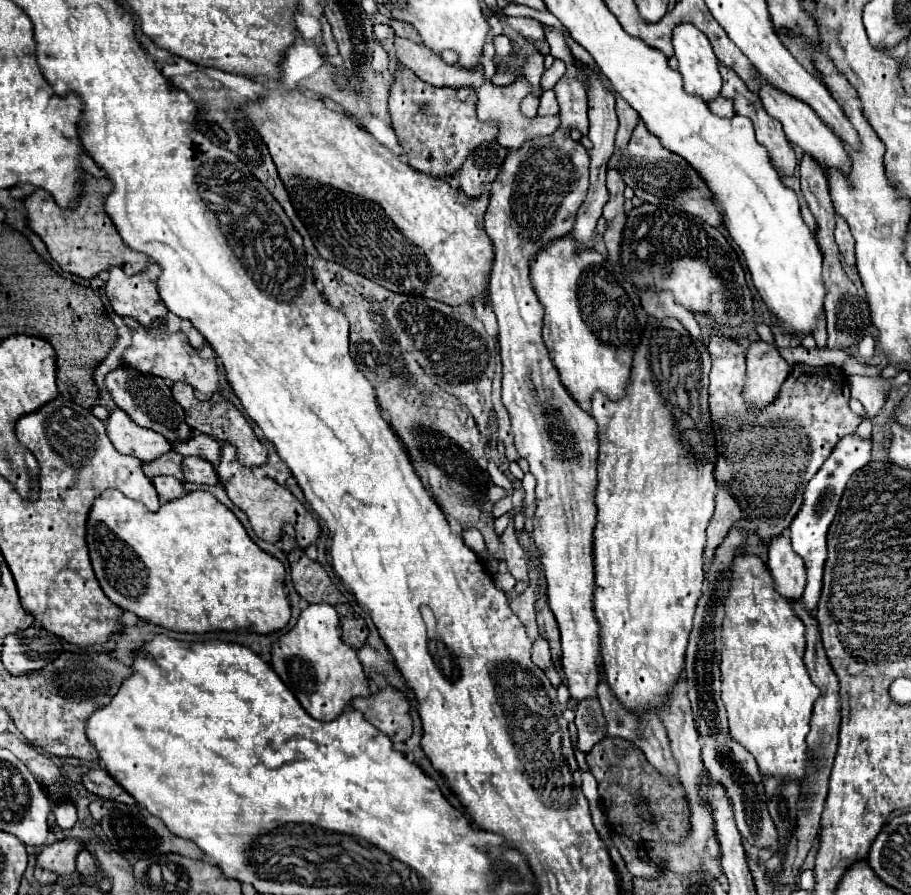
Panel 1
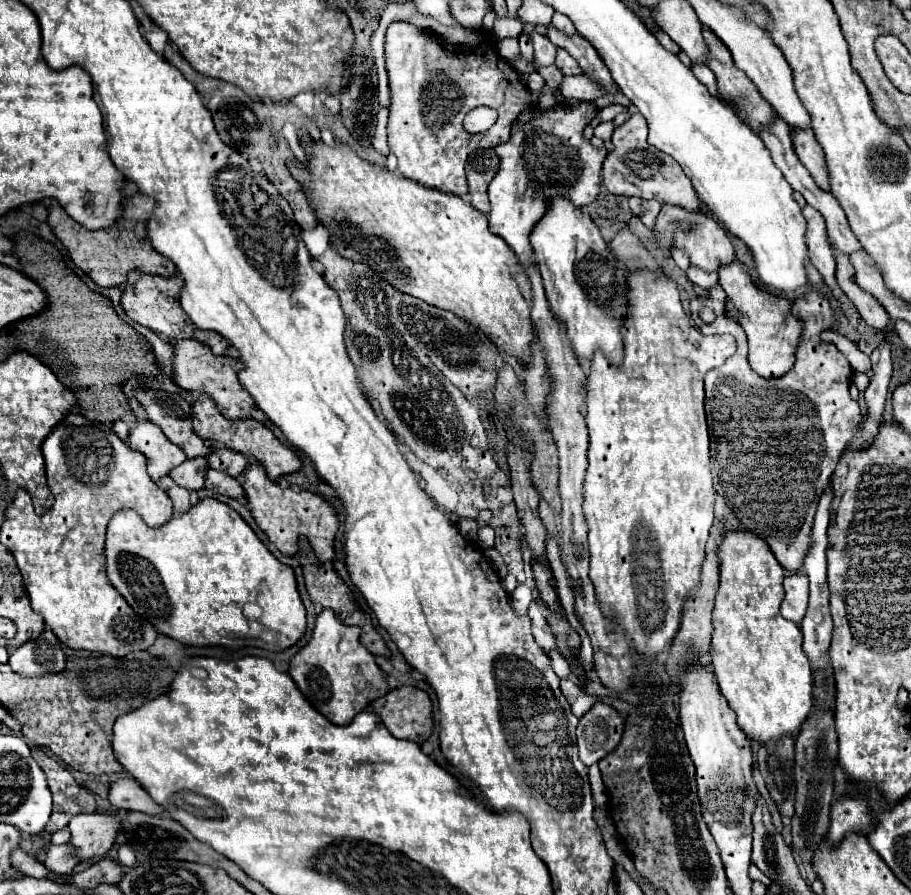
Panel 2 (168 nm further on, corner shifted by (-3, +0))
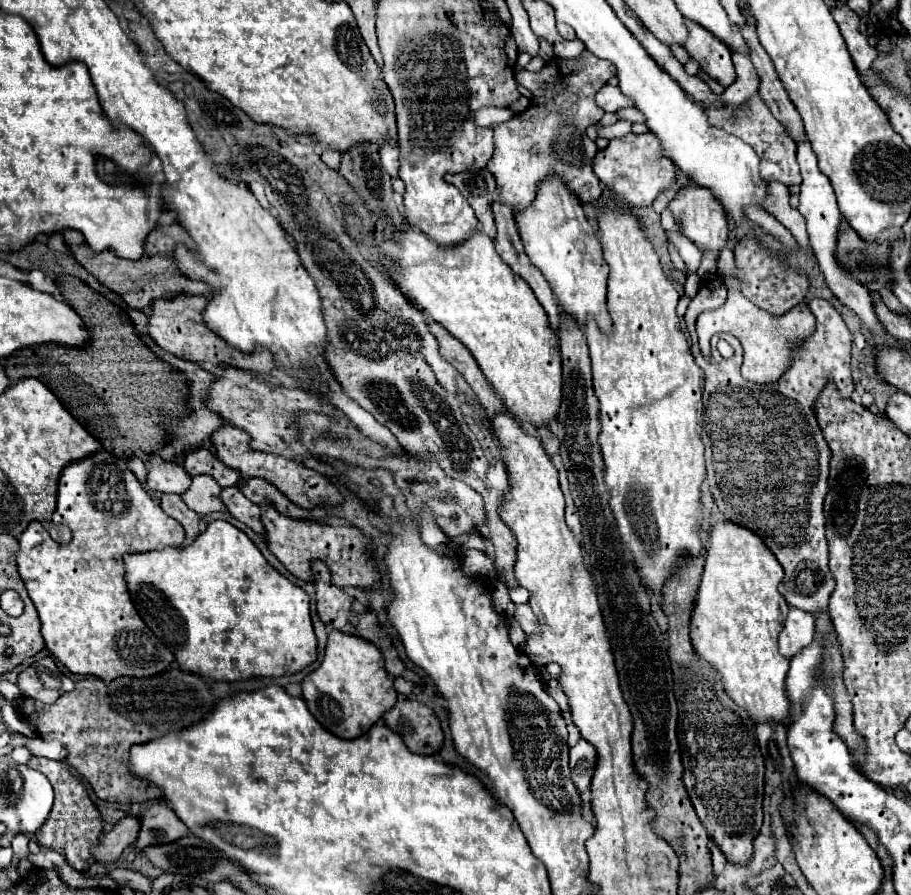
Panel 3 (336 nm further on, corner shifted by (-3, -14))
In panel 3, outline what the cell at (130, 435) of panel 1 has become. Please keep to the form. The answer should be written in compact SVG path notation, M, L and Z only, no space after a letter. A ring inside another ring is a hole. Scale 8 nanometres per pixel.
M151 455L147 485L161 493L183 495L189 489L191 477L179 463L167 463L159 455Z

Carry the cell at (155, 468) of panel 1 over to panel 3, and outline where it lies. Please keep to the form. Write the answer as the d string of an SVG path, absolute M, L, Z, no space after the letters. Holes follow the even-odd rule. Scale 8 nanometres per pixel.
M209 475L193 477L191 487L181 497L191 507L191 511L195 511L201 517L215 511L227 511L227 507L221 505L221 487Z

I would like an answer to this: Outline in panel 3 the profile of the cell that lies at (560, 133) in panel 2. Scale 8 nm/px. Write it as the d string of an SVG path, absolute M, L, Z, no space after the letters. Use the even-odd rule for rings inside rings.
M583 51L577 59L547 61L541 71L529 73L522 68L515 74L516 81L525 85L533 97L529 109L513 115L505 123L495 123L495 151L487 163L487 169L495 175L501 201L513 211L525 209L533 197L537 183L545 177L557 175L581 201L595 201L601 195L601 183L593 173L593 157L597 153L595 141L587 137L587 127L601 121L603 113L593 95L615 75L615 67L609 61L593 57L591 51Z

